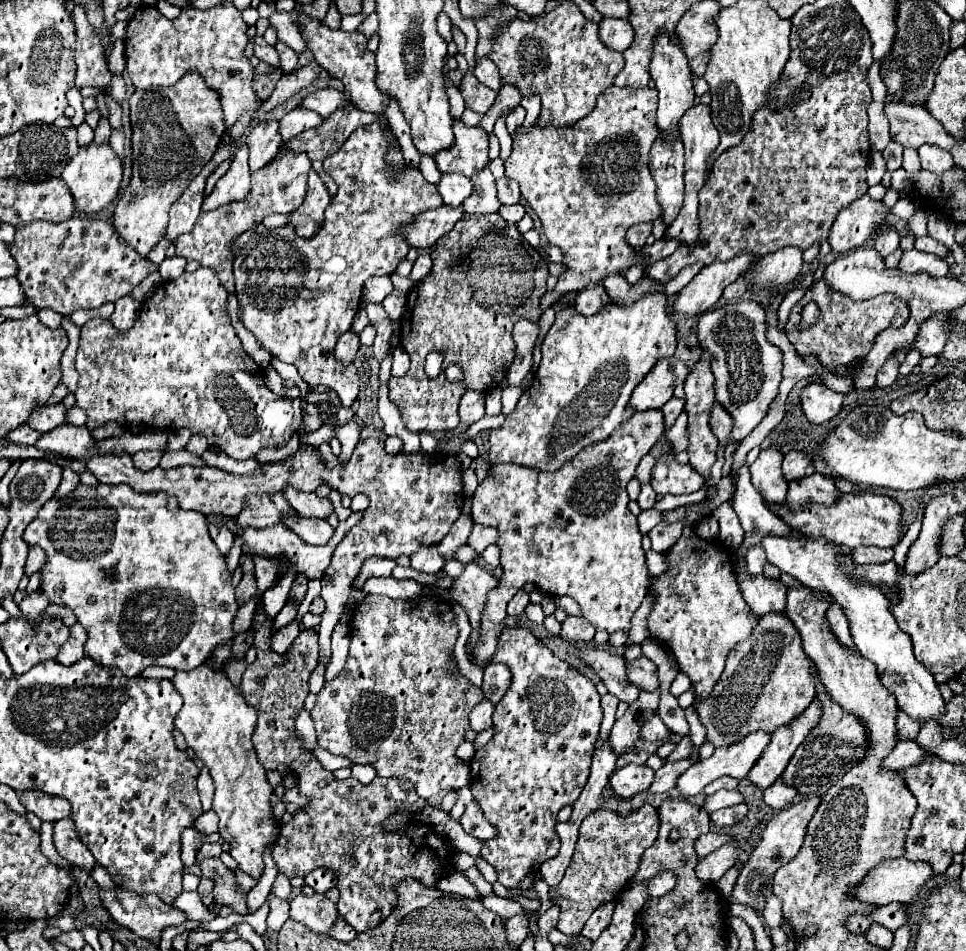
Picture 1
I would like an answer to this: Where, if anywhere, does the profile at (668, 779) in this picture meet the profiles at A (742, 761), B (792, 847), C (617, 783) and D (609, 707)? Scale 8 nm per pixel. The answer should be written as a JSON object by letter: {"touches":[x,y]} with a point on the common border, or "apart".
{"A":{"touches":[679,774]},"B":"apart","C":{"touches":[651,781]},"D":"apart"}

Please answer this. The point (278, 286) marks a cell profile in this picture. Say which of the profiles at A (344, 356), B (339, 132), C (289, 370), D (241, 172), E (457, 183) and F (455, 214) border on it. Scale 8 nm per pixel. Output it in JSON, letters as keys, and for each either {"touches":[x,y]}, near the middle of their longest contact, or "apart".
{"A":{"touches":[334,349]},"B":{"touches":[348,137]},"C":{"touches":[296,368]},"D":"apart","E":{"touches":[439,194]},"F":{"touches":[413,220]}}

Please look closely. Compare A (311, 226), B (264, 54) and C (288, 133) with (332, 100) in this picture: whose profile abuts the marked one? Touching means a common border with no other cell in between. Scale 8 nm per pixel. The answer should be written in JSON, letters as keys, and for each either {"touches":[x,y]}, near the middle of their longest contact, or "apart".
{"A":"apart","B":"apart","C":{"touches":[312,110]}}

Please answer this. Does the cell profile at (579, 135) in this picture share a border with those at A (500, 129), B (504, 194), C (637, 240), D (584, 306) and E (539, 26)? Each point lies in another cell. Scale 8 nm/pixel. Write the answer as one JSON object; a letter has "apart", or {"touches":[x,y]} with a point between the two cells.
{"A":{"touches":[511,149]},"B":{"touches":[516,182]},"C":{"touches":[628,229]},"D":{"touches":[590,285]},"E":{"touches":[580,119]}}

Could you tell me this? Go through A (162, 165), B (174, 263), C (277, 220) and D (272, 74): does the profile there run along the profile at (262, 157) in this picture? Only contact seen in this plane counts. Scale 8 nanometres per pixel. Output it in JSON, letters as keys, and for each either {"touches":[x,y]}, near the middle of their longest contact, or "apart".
{"A":"apart","B":"apart","C":"apart","D":"apart"}

